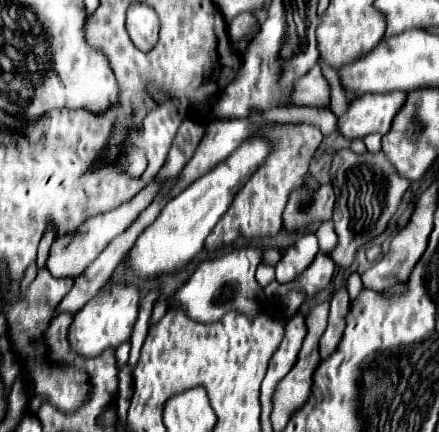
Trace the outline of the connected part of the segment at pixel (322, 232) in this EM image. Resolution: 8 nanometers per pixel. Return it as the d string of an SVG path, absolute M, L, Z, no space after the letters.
M332 220L324 221L316 231L316 237L320 241L320 251L330 253L338 241L336 233L334 233L334 225Z

